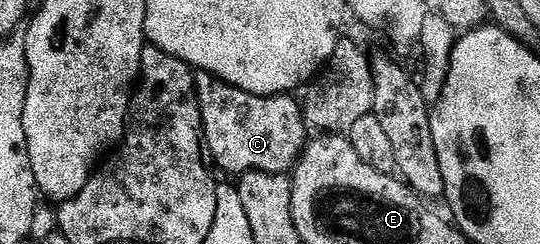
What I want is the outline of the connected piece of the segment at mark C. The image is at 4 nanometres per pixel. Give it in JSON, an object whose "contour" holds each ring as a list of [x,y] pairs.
{"contour":[[[199,72],[195,77],[195,94],[199,98],[199,109],[201,110],[201,118],[203,119],[203,138],[205,141],[206,151],[209,153],[210,159],[213,161],[216,169],[224,168],[227,172],[235,172],[234,174],[242,174],[244,172],[277,172],[287,174],[294,169],[299,163],[299,158],[303,154],[303,149],[309,143],[309,125],[303,118],[303,110],[298,99],[291,94],[281,96],[258,96],[257,94],[249,94],[240,88],[234,88],[232,84],[226,84],[224,80],[219,80],[215,76],[210,76],[208,72]]]}

